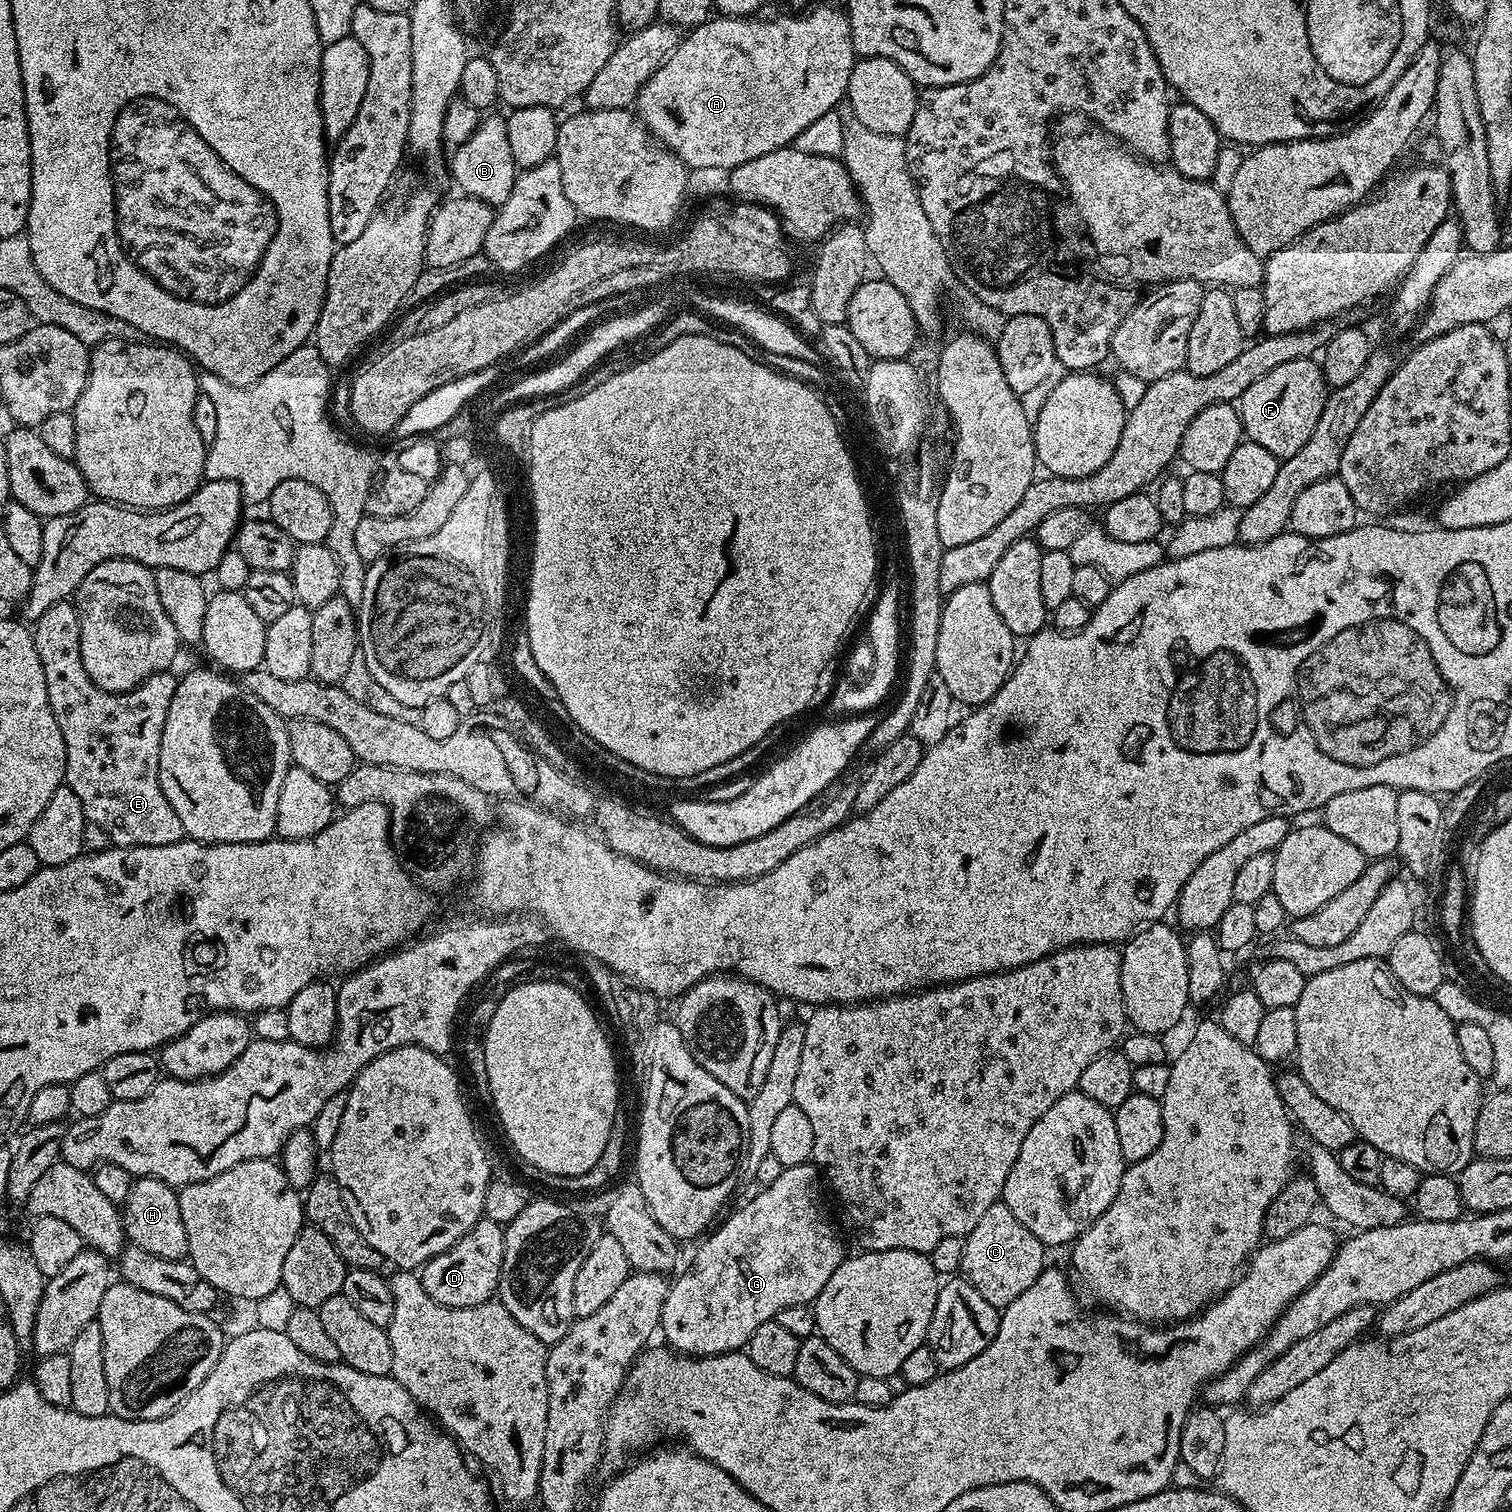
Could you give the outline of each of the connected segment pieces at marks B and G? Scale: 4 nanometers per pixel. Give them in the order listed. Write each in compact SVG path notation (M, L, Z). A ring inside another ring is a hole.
M485 115L477 124L470 138L459 141L455 145L456 153L450 156L450 172L456 184L465 196L473 196L482 202L499 206L510 198L510 190L514 190L514 182L518 169L514 162L514 154L510 154L510 138L506 138L506 119L501 116Z
M809 1162L807 1164L784 1168L782 1175L778 1177L771 1186L760 1188L759 1191L757 1191L757 1196L754 1197L745 1208L738 1209L724 1225L721 1223L719 1227L703 1241L705 1244L697 1250L696 1257L692 1260L692 1265L690 1265L684 1273L681 1271L679 1275L675 1277L677 1280L673 1282L672 1288L669 1287L667 1289L668 1297L662 1306L662 1318L660 1319L659 1326L659 1331L662 1333L662 1336L664 1332L665 1338L668 1339L665 1340L667 1347L686 1356L717 1356L723 1352L734 1352L743 1349L745 1345L747 1345L750 1334L754 1334L754 1330L758 1330L758 1326L762 1322L776 1319L778 1310L786 1310L786 1306L812 1304L813 1301L815 1301L817 1294L822 1290L822 1286L826 1286L826 1282L830 1282L830 1274L834 1274L834 1270L838 1270L838 1266L846 1258L844 1240L840 1237L839 1230L832 1225L832 1220L828 1217L827 1210L824 1209L824 1196L820 1193L820 1184L822 1188L822 1173L820 1169L816 1167L815 1163Z

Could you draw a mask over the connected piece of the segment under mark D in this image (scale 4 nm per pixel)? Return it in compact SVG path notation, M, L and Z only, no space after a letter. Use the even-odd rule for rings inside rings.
M481 1219L465 1236L458 1238L442 1254L430 1258L419 1269L418 1275L426 1294L442 1306L465 1308L478 1306L497 1295L502 1274L504 1253L504 1228L493 1220Z

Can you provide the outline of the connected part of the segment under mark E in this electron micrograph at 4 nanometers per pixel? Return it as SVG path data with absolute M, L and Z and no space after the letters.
M68 600L50 606L46 614L34 621L31 633L34 646L38 650L38 658L42 662L42 674L46 674L46 694L50 710L66 742L64 784L74 790L74 794L78 794L85 821L94 826L102 826L102 830L110 834L113 845L117 848L170 846L185 839L182 821L178 814L174 814L174 806L166 802L166 794L162 794L158 766L162 730L166 726L166 714L174 698L177 677L171 676L173 673L165 670L146 678L129 692L107 692L99 688L90 678L90 674L86 674L86 666L82 666L80 619L75 603Z

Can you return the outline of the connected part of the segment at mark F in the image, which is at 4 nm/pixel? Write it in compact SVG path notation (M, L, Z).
M1315 359L1286 362L1270 370L1270 374L1258 378L1258 382L1254 382L1254 386L1240 396L1238 411L1244 436L1270 450L1277 460L1288 460L1298 454L1298 450L1306 446L1306 438L1314 434L1314 426L1318 418L1322 418L1329 395L1330 389L1324 382L1324 369Z

